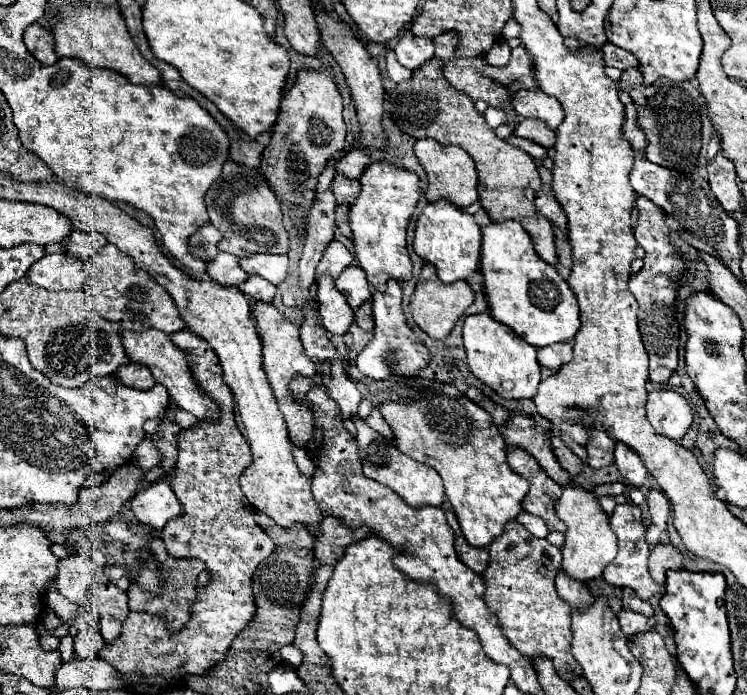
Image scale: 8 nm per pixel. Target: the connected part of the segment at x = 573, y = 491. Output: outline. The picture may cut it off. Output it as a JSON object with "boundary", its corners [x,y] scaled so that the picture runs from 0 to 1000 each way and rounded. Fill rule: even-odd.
{"boundary":[[[758,701],[744,724],[750,747],[758,753],[758,778],[752,784],[752,819],[760,830],[771,836],[790,836],[806,830],[809,816],[825,801],[827,781],[825,770],[814,755],[814,741],[806,735],[801,718],[779,701]]]}

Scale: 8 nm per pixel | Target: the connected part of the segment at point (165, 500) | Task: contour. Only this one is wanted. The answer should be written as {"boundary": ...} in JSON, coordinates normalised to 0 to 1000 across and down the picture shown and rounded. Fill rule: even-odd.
{"boundary":[[[222,692],[203,695],[195,704],[187,704],[177,718],[177,738],[193,755],[217,764],[225,750],[244,738],[244,729],[230,709]]]}

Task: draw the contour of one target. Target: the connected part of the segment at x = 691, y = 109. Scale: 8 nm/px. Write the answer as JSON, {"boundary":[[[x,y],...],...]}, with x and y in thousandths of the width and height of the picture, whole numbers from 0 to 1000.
{"boundary":[[[838,99],[830,111],[830,128],[838,131],[851,148],[854,177],[867,200],[865,229],[886,237],[892,243],[924,249],[932,240],[932,226],[937,217],[937,131],[926,117],[905,119],[897,114],[881,114],[876,122],[865,125],[854,99]]]}

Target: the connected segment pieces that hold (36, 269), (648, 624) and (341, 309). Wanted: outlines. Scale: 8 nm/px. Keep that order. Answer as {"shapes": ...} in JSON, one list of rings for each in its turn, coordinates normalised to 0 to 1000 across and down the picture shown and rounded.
{"shapes":[[[[86,364],[59,367],[37,387],[35,399],[43,407],[48,407],[51,413],[59,413],[64,419],[110,416],[110,410],[115,404],[110,376],[91,370]]],[[[830,879],[827,894],[830,894],[830,902],[833,902],[833,908],[838,914],[862,911],[862,908],[867,908],[867,905],[873,905],[878,899],[876,891],[867,891],[862,885],[854,885],[854,882],[846,882],[846,879]]],[[[442,396],[426,399],[423,430],[426,430],[426,439],[428,439],[431,468],[439,473],[439,479],[461,482],[469,473],[469,465],[474,459],[474,447],[463,436],[461,424],[455,419],[450,419],[447,401]]]]}

